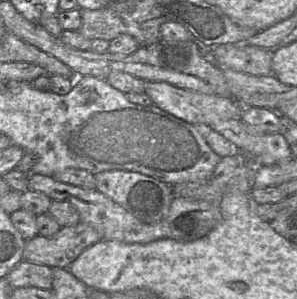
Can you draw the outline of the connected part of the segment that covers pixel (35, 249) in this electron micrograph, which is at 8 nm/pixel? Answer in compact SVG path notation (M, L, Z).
M79 222L61 227L51 237L36 235L26 240L23 260L49 267L66 268L88 247L101 240L91 226Z

